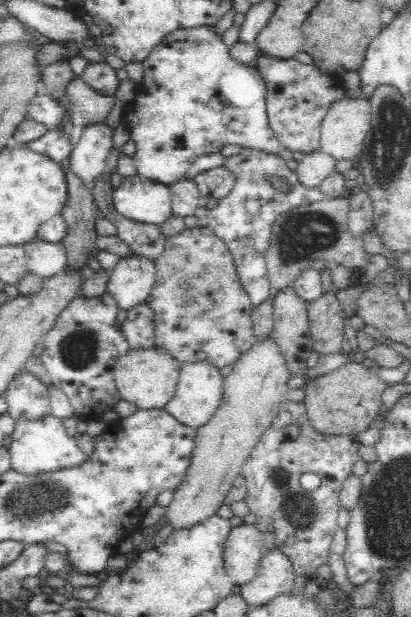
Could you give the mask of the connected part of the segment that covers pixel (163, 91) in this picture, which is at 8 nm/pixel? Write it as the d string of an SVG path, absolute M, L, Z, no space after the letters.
M205 24L202 26L193 26L185 29L178 29L167 35L166 39L159 43L157 47L149 54L143 63L144 75L143 80L137 84L135 89L135 97L125 106L125 119L127 119L127 127L129 127L130 137L135 141L135 152L132 155L132 164L135 166L136 172L141 177L152 179L156 183L177 182L178 179L184 178L187 169L193 165L193 162L201 155L207 153L215 153L221 151L223 147L231 144L238 144L243 148L261 150L270 154L277 154L281 149L279 140L275 137L271 126L269 125L266 110L266 93L267 86L265 80L260 75L256 67L251 67L236 61L231 57L230 47L223 42L223 36L217 32L214 24Z

